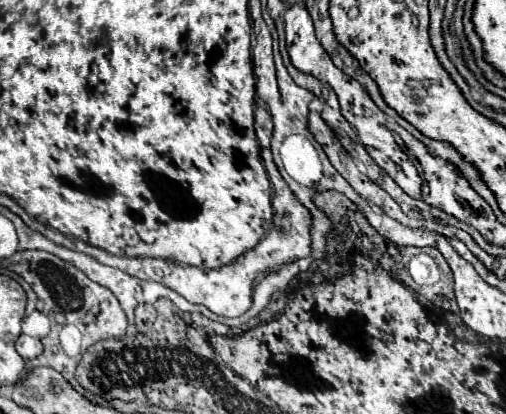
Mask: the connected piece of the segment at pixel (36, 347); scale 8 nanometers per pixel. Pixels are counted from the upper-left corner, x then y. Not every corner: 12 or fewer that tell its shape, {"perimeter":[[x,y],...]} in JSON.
{"perimeter":[[27,334],[17,338],[17,352],[25,360],[43,354],[41,340]]}

